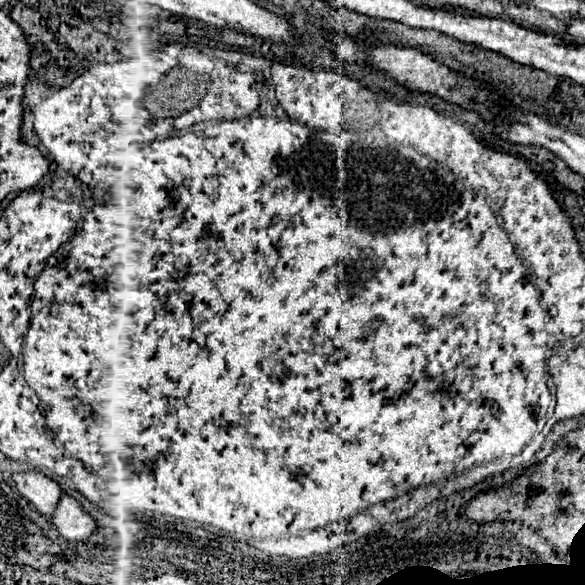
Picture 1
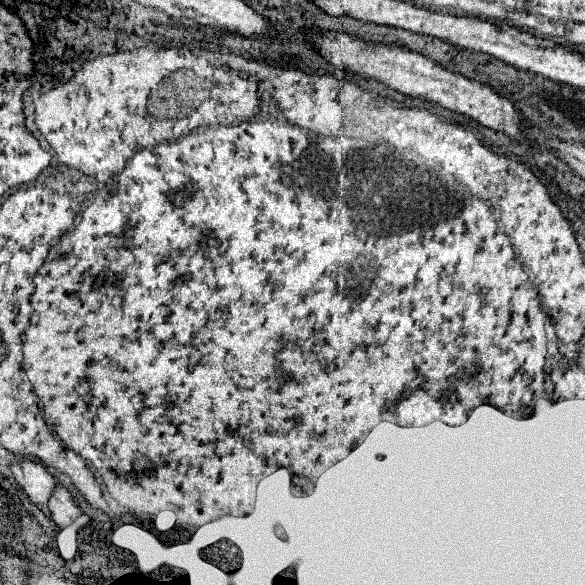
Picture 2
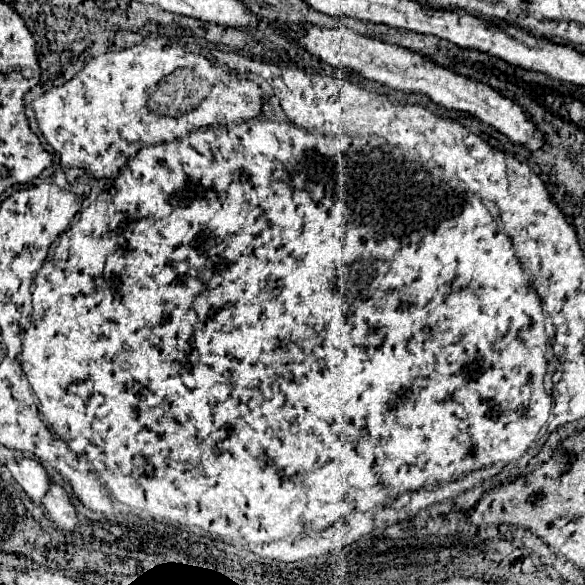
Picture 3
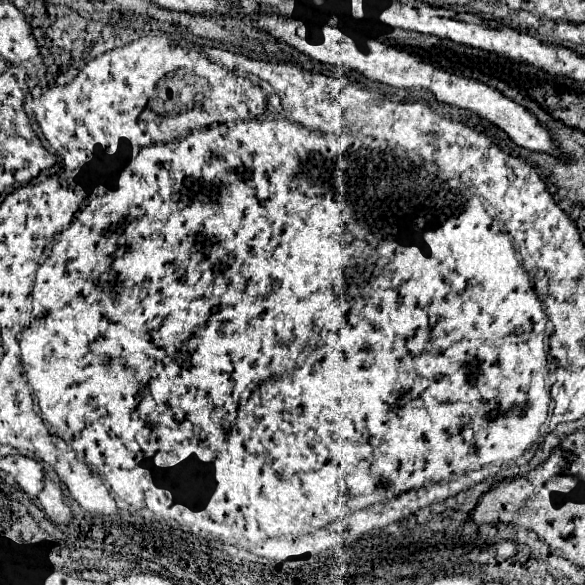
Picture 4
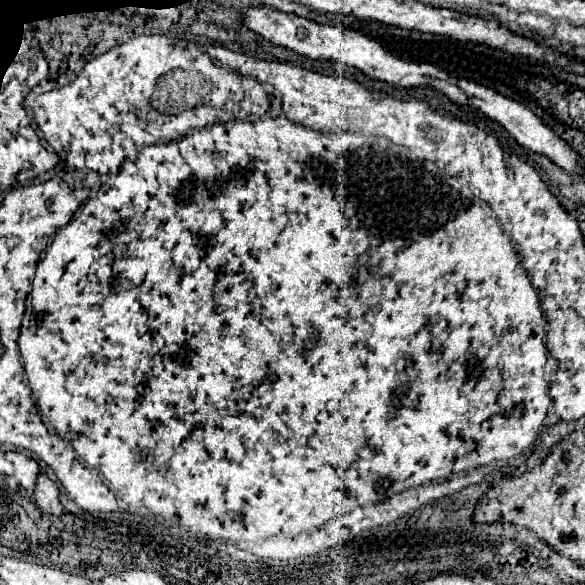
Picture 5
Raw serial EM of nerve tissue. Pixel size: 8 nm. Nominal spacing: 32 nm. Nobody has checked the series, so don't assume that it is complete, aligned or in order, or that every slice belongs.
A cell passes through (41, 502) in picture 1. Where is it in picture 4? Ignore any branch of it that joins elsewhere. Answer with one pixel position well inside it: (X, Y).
(30, 475)

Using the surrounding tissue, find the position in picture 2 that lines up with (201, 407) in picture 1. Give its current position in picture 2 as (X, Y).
(201, 412)

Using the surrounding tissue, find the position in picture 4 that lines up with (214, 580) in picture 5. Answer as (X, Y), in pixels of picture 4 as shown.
(214, 580)

